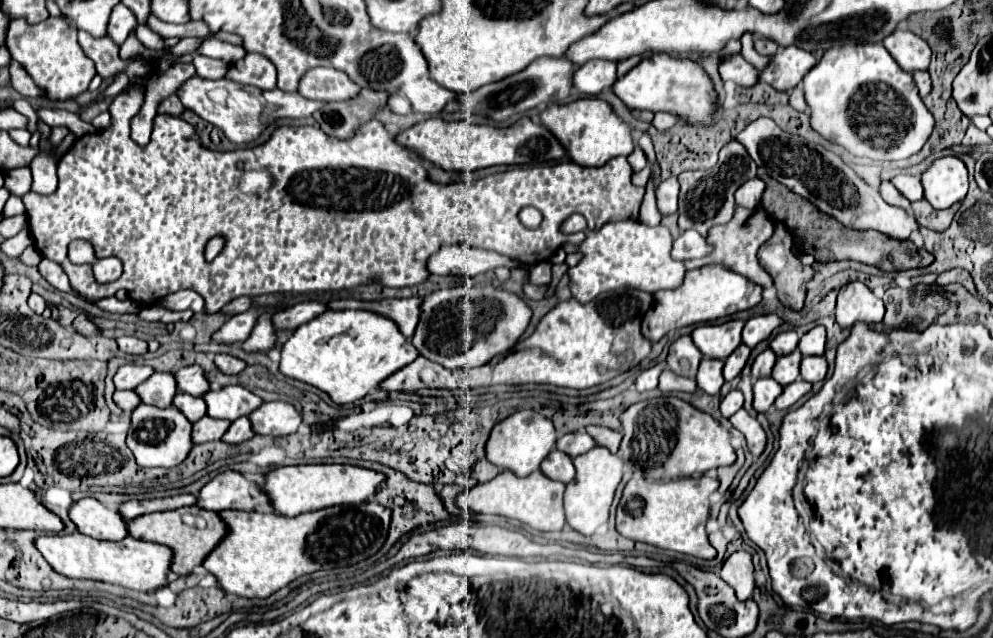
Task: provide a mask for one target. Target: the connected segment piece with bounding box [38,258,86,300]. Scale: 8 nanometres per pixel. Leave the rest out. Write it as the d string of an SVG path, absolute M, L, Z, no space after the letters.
M46 258L38 264L38 270L40 270L40 274L44 276L44 280L50 284L50 286L54 286L56 290L60 290L60 292L68 292L68 294L72 294L72 296L78 296L78 298L82 298L82 300L86 300L84 296L80 296L76 290L72 290L72 286L70 286L70 282L68 282L68 276L64 274L64 270L62 270L62 266L60 264L56 264L56 262L48 262Z

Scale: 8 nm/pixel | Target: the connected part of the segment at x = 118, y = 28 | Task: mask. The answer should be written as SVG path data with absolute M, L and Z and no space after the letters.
M114 6L114 10L110 12L110 26L108 26L108 36L116 42L116 44L122 44L130 30L134 30L138 26L134 14L126 8L126 6Z

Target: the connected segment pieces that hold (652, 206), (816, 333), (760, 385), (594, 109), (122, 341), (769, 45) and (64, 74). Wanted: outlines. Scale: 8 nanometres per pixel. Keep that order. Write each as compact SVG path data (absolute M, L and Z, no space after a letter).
M646 186L646 196L644 196L644 202L642 202L642 208L640 208L640 222L648 224L648 226L658 226L660 224L660 218L662 214L658 212L656 208L656 200L654 200L654 186Z
M814 326L810 332L806 332L800 338L798 350L802 352L802 356L822 356L824 354L824 344L826 344L824 326Z
M774 378L756 380L754 382L754 410L766 412L780 394L782 394L782 386Z
M580 98L580 100L570 102L570 104L552 104L552 106L548 106L546 110L540 112L540 124L546 126L558 138L558 142L562 142L562 148L566 150L570 160L576 162L576 164L582 164L582 166L604 166L610 158L628 156L634 150L630 126L624 124L612 112L610 104L606 104L604 100L598 100L598 98Z
M122 336L118 338L118 348L126 354L144 354L148 350L148 344L134 336Z
M756 38L756 40L754 40L754 48L756 48L756 52L762 54L762 56L772 56L772 54L778 50L778 46L774 46L774 42L770 42L770 40L766 40L766 38Z
M46 18L46 22L36 26L30 26L24 20L10 22L6 48L10 50L12 58L26 68L26 72L46 92L48 98L72 100L86 92L90 80L96 76L94 62L90 62L90 58L76 42L76 26L64 18Z

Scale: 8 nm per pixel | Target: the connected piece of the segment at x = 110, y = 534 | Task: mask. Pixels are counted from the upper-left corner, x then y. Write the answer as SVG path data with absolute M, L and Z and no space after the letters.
M82 498L68 512L76 530L96 540L122 540L128 536L126 522L116 510L108 510L96 498Z

